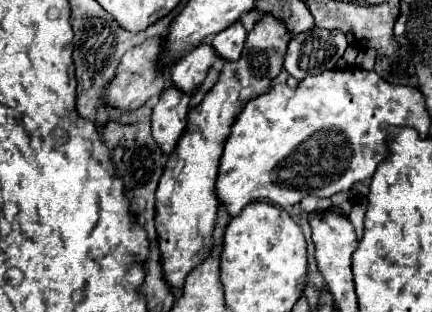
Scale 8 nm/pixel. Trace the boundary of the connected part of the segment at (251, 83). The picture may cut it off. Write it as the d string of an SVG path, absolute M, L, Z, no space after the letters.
M264 16L248 34L240 60L224 64L216 86L206 94L198 108L190 110L188 114L188 126L176 150L170 154L156 190L156 232L162 252L162 268L166 280L174 288L182 288L192 268L196 268L210 254L220 204L214 186L218 178L220 154L224 152L224 140L228 138L230 128L244 104L270 90L272 78L276 78L282 70L288 42L290 36L286 26L276 22L276 18Z

